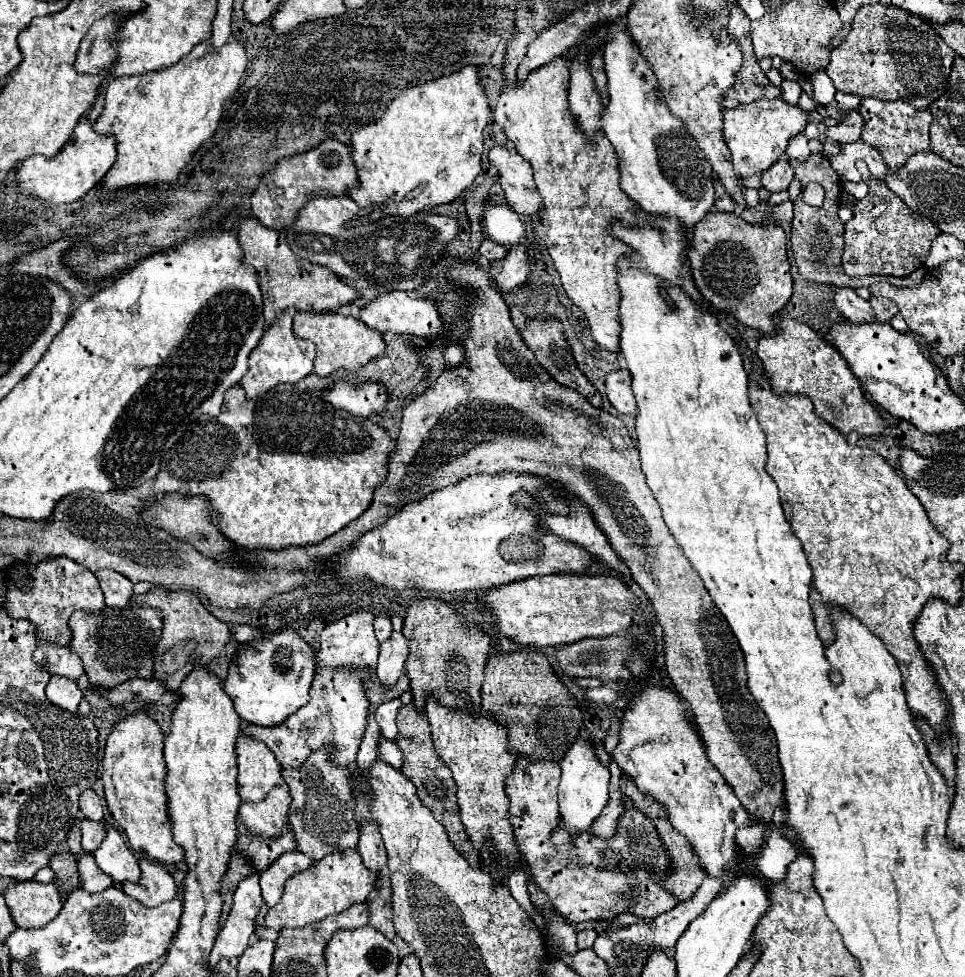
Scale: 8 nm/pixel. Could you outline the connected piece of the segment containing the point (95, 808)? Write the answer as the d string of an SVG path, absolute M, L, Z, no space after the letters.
M85 790L85 792L81 794L79 810L81 810L83 818L87 818L87 820L93 820L93 822L101 822L101 820L103 820L101 798L99 798L93 790Z

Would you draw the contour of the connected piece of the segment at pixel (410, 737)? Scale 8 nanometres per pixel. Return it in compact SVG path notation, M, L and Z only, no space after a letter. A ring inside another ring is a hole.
M413 704L401 706L399 714L397 714L397 728L399 728L399 736L397 736L397 746L403 752L403 774L415 784L417 788L417 796L419 800L433 812L433 816L437 818L437 822L441 822L447 830L449 840L453 842L455 848L461 848L461 856L473 866L479 868L479 852L475 850L475 846L471 844L461 820L459 820L459 806L457 806L457 788L455 788L455 780L451 776L451 770L443 764L443 760L437 756L433 742L431 742L431 726L427 722L427 716L423 712L419 712Z

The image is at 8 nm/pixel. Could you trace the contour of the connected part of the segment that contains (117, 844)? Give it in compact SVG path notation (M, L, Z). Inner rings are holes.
M105 824L105 838L93 856L97 866L117 882L137 882L141 876L137 858L127 848L123 834L109 824Z

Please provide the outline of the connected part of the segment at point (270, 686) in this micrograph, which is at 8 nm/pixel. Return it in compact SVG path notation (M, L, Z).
M291 628L271 634L267 640L255 640L241 646L235 662L229 666L229 676L223 690L233 700L241 720L257 726L279 726L285 718L309 702L309 688L315 676L315 652Z

